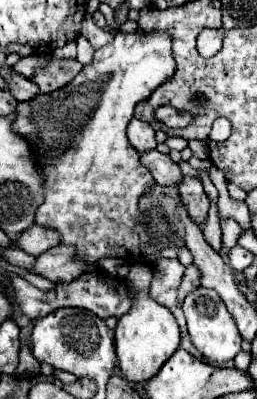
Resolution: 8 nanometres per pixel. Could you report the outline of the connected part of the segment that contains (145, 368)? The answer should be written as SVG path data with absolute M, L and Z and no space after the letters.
M134 263L130 267L126 281L130 285L134 305L126 315L118 319L118 325L114 331L114 347L118 355L118 365L124 377L134 383L146 383L148 379L152 379L180 345L180 327L172 311L164 309L160 303L148 297L150 279L152 279L152 269L148 265Z

